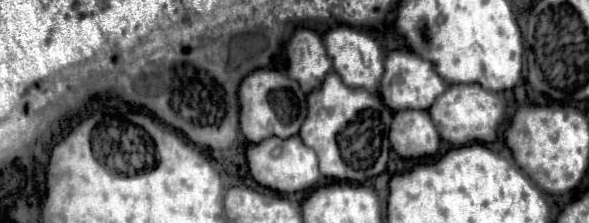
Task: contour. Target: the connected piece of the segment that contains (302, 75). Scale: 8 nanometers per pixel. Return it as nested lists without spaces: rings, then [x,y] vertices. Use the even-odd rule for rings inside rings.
[[[298,29],[286,45],[286,55],[288,77],[298,81],[306,95],[314,89],[320,89],[324,77],[332,71],[332,59],[328,57],[316,31]]]

